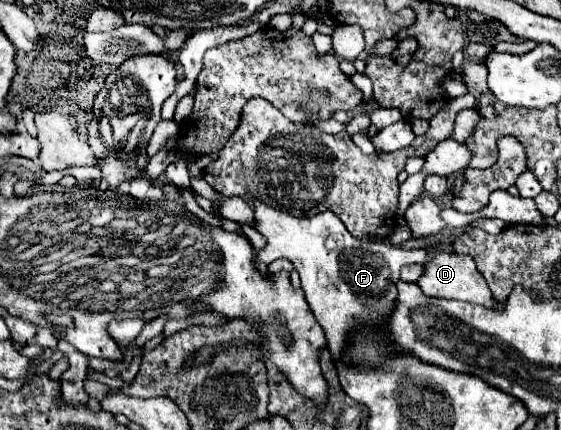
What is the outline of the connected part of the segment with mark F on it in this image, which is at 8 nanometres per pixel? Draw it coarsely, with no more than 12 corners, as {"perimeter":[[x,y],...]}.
{"perimeter":[[253,200],[339,358],[357,324],[379,322],[401,266],[433,250],[357,240],[333,212],[295,218]]}

